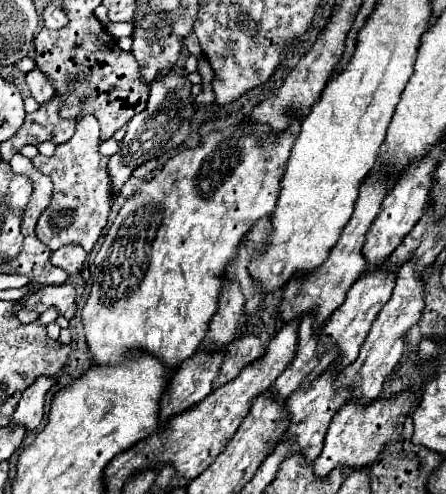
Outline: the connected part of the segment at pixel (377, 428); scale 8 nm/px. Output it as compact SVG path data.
M404 389L402 393L396 393L390 399L378 397L376 401L372 401L372 405L368 405L368 409L360 409L360 405L352 405L352 401L346 401L330 423L330 429L328 429L326 441L324 441L324 449L314 463L314 473L318 477L326 477L332 469L336 469L340 465L344 471L370 467L376 461L382 447L388 441L396 439L396 425L398 425L400 417L410 411L410 405L414 403L414 399L416 399L414 391Z

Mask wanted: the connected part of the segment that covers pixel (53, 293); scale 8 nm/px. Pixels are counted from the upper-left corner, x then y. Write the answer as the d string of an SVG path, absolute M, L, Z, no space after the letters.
M70 283L64 285L50 285L38 291L32 291L26 297L24 309L44 313L48 309L56 309L58 315L72 319L76 311L76 289Z

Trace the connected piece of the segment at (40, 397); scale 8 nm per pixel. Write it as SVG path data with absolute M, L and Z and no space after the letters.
M36 377L34 383L24 391L24 397L20 397L12 423L24 425L28 431L36 429L44 417L44 397L56 383L58 377Z

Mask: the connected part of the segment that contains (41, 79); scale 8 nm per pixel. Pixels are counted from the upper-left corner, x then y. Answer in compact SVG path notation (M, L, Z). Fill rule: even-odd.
M32 69L32 71L26 75L26 83L28 83L28 87L30 87L32 97L34 97L38 103L44 103L44 101L48 101L48 97L54 95L52 79L50 79L50 77L44 77L44 73L40 73L38 69Z

